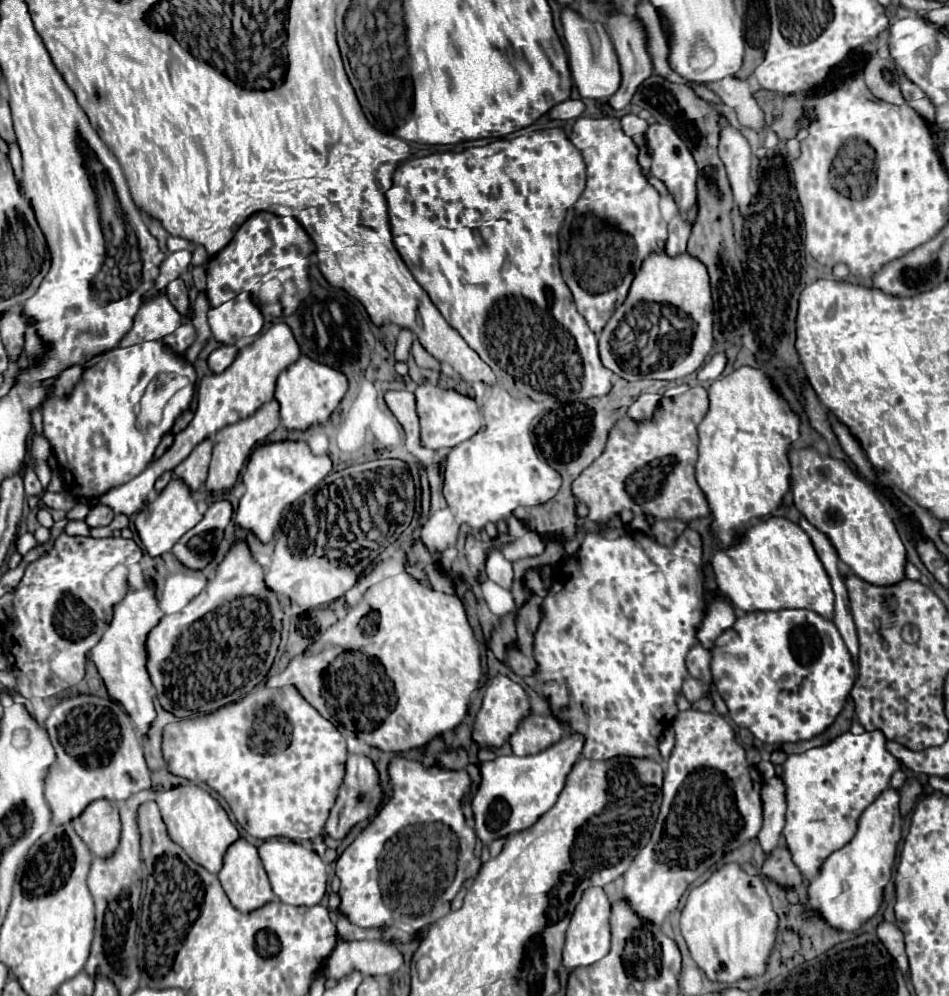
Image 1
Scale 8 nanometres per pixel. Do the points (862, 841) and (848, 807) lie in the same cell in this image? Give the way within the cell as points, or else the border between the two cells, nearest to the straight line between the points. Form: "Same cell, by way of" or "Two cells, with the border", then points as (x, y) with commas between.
Two cells, with the border (810, 881), (817, 877), (823, 862), (833, 852), (840, 850), (851, 842), (853, 836), (857, 833), (861, 814), (881, 795), (885, 788), (890, 787)

